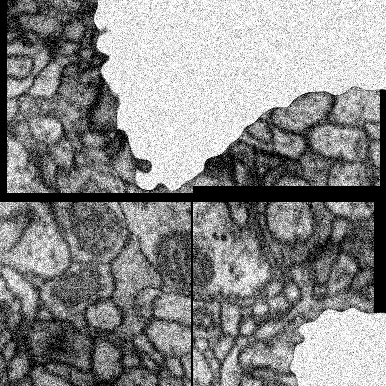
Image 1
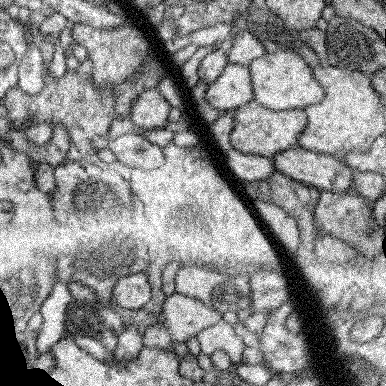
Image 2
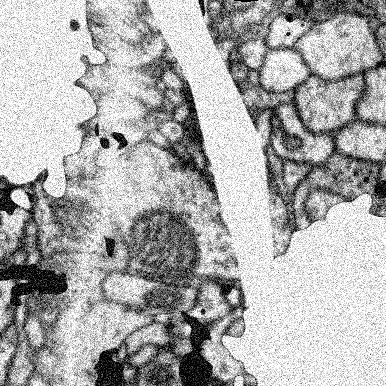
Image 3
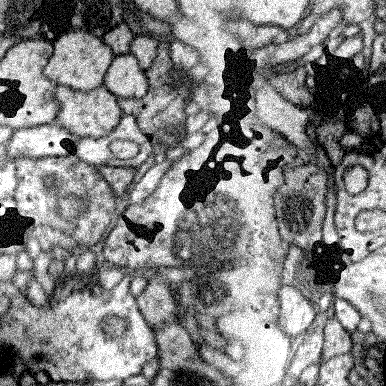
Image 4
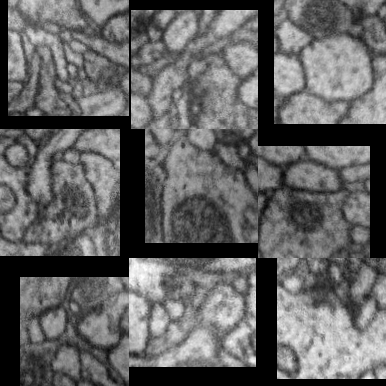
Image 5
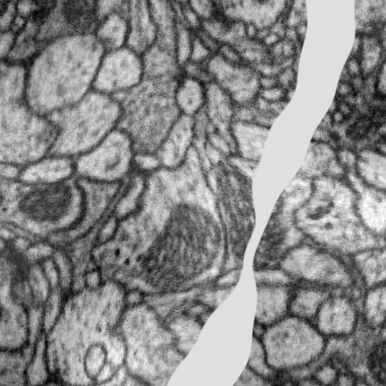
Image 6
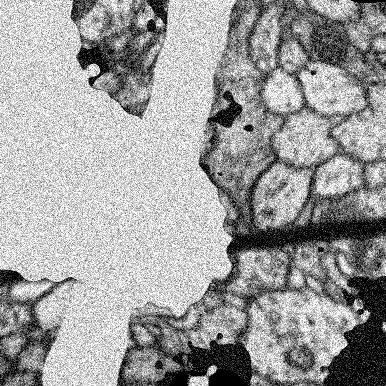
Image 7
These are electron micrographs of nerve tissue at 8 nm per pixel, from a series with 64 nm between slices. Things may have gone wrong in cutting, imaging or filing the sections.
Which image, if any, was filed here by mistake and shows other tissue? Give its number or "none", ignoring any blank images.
none

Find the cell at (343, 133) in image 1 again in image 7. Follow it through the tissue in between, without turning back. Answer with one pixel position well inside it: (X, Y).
(337, 175)

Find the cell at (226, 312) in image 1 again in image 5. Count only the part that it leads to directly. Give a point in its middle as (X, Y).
(225, 307)

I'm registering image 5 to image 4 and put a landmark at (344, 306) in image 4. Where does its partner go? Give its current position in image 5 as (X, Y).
(56, 316)

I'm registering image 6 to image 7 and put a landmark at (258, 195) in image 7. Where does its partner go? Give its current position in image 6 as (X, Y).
(129, 151)

